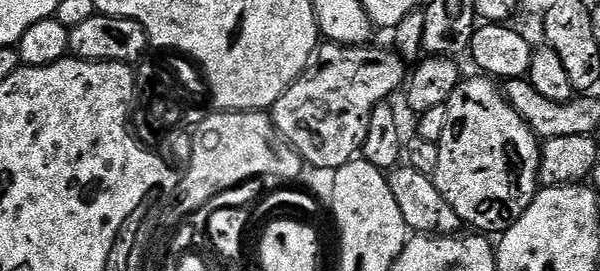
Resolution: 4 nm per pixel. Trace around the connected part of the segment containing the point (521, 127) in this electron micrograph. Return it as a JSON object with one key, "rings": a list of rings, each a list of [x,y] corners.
{"rings":[[[474,75],[468,79],[460,80],[459,86],[449,95],[447,110],[449,119],[445,126],[445,135],[439,140],[441,160],[433,178],[437,191],[457,211],[460,222],[464,226],[472,225],[472,230],[482,231],[484,234],[502,234],[508,229],[533,203],[536,193],[541,186],[539,184],[539,151],[541,148],[540,138],[513,111],[513,107],[507,102],[504,90],[499,89],[494,80],[486,75]]]}

